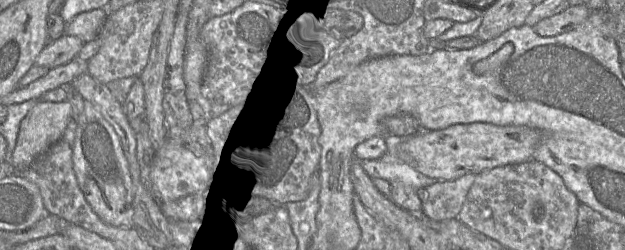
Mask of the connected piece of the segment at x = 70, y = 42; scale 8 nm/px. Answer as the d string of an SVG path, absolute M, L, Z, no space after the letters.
M64 34L58 39L48 42L36 58L35 64L47 69L67 64L78 57L83 44L81 39Z

